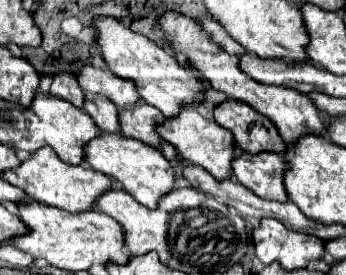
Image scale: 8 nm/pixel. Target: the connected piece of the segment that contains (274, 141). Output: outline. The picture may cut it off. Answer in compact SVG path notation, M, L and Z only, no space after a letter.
M226 100L214 110L214 116L222 128L234 134L236 148L248 154L284 154L286 144L280 138L278 128L248 104L240 100Z

